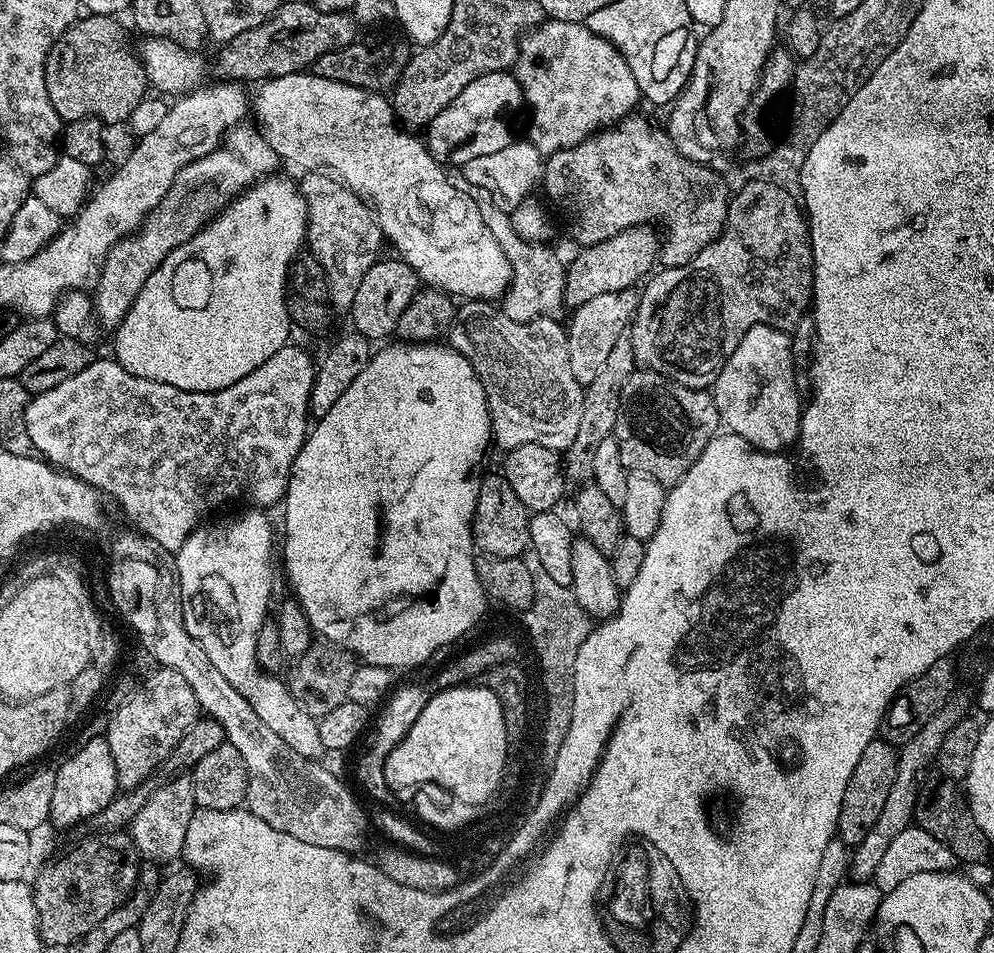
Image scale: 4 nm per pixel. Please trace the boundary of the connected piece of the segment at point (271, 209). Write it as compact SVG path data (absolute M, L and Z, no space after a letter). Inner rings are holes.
M268 176L265 180L263 178L257 179L255 183L235 197L231 203L219 209L215 218L209 219L190 239L182 242L182 246L174 249L148 275L146 282L138 290L128 313L114 330L114 336L116 336L114 359L127 372L138 378L150 378L154 382L166 382L166 386L178 386L178 390L213 392L214 390L222 390L226 386L234 386L234 382L246 378L246 374L258 370L258 366L262 366L262 362L266 362L266 358L278 354L278 350L282 350L285 344L289 343L290 321L288 319L288 307L284 301L284 284L288 280L288 267L292 265L297 256L301 255L302 249L305 247L307 234L306 202L302 198L297 181L295 179L287 180L284 176Z

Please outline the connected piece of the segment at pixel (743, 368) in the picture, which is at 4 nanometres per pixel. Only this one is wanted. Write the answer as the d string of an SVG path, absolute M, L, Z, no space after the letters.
M765 324L746 330L742 342L738 342L734 354L730 354L730 358L722 366L711 389L723 427L729 428L736 435L733 437L764 452L783 453L788 450L784 448L790 447L791 444L793 447L800 438L802 399L800 400L800 392L796 389L796 364L792 361L792 338L789 333Z

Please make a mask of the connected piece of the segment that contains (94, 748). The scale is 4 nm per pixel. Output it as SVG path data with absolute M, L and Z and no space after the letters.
M103 735L96 736L93 740L88 740L61 768L55 769L56 781L54 782L54 794L50 798L50 814L48 820L55 824L72 824L91 820L99 817L100 812L111 800L118 795L118 785L116 783L116 771L114 770L114 754L110 754L110 746Z

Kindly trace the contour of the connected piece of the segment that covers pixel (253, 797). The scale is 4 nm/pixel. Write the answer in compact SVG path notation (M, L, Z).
M224 679L224 684L196 684L196 688L193 688L195 700L198 701L201 711L211 717L211 719L219 722L223 726L225 741L232 746L240 755L242 755L243 762L246 763L247 768L247 794L245 796L245 807L249 812L255 814L260 821L266 822L268 828L278 830L287 839L292 839L306 845L306 848L320 848L320 849L338 849L349 854L359 853L359 848L362 847L368 840L368 824L370 828L370 820L366 818L366 814L361 806L361 804L356 800L353 792L344 784L343 780L338 778L328 767L324 766L323 761L314 759L313 757L304 756L298 754L292 746L289 745L283 738L275 734L274 730L270 728L266 723L262 722L258 718L258 714L255 713L253 706L250 702L243 698L242 694L238 693L238 690L234 689L234 686Z

